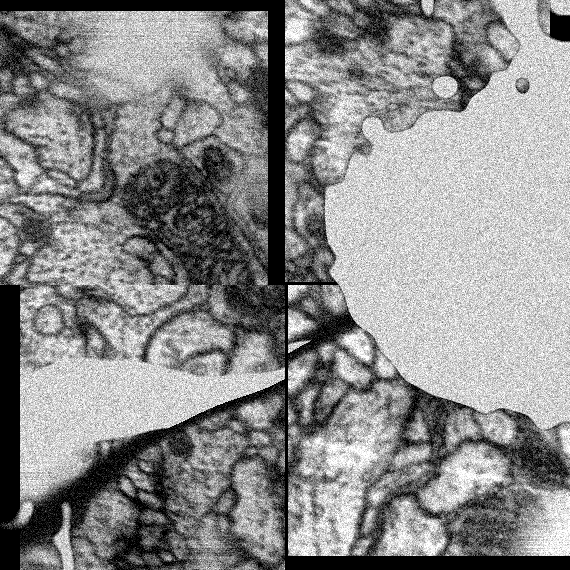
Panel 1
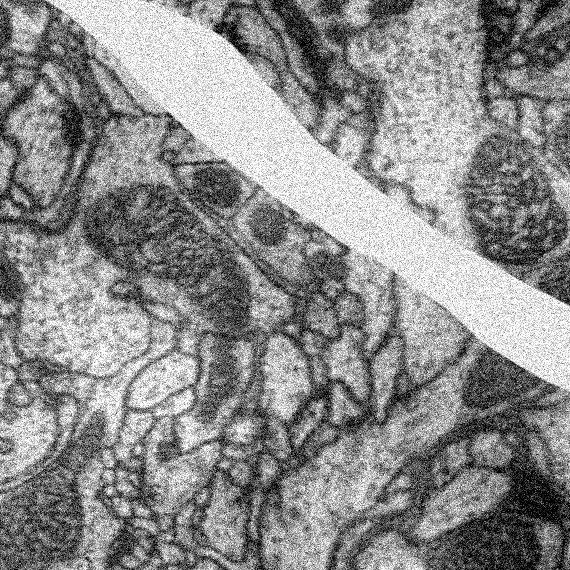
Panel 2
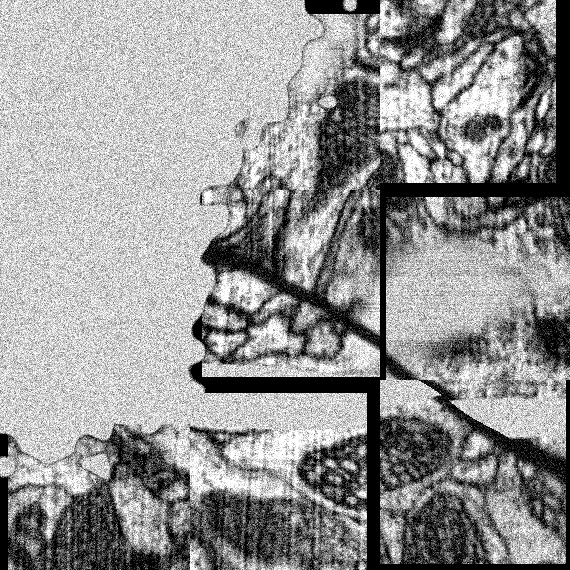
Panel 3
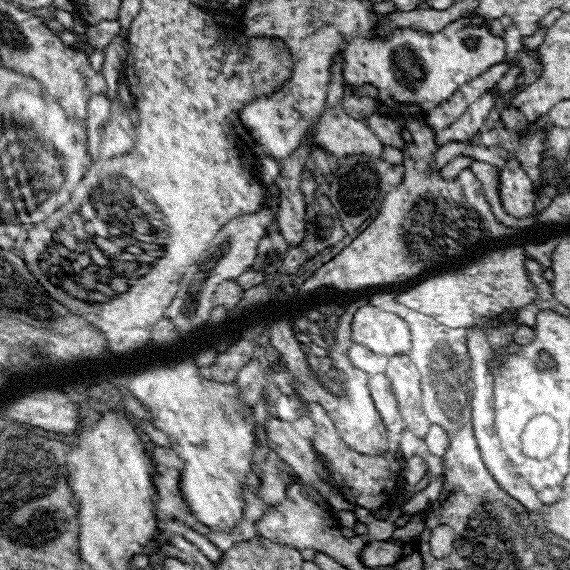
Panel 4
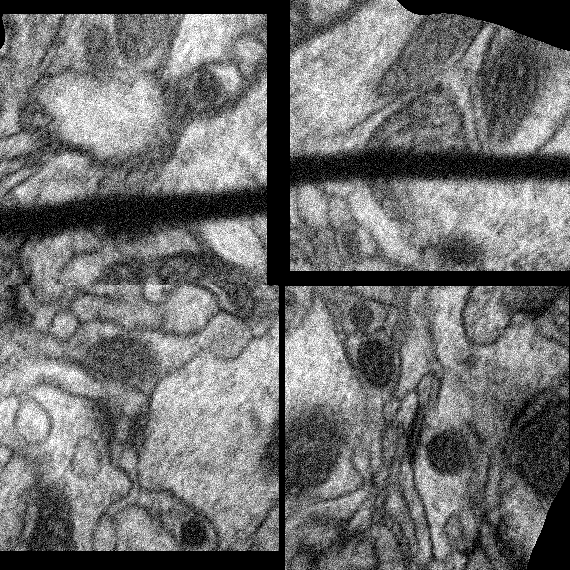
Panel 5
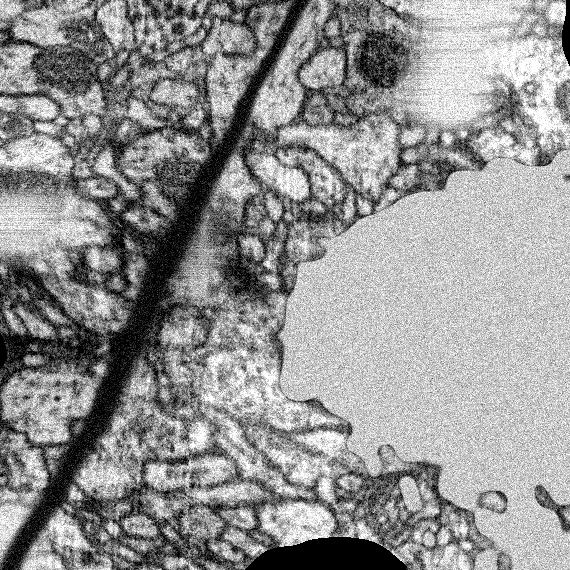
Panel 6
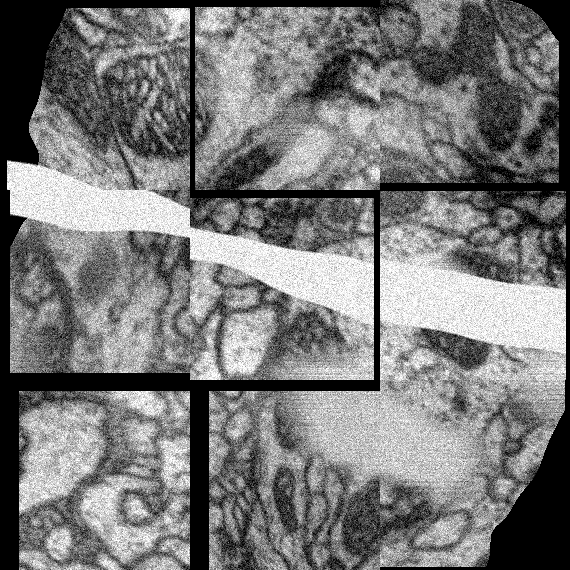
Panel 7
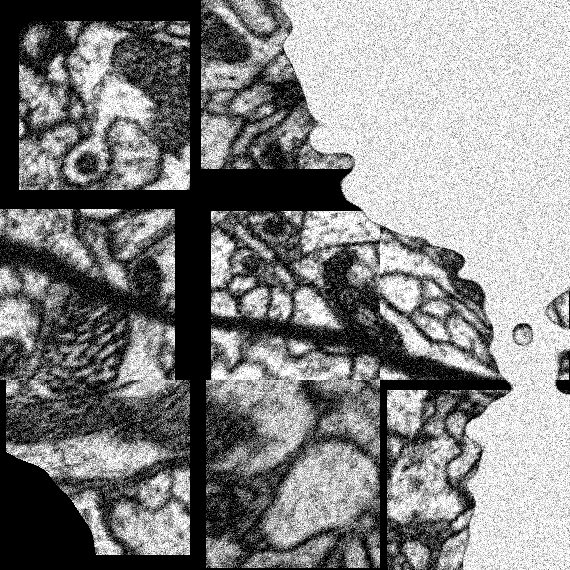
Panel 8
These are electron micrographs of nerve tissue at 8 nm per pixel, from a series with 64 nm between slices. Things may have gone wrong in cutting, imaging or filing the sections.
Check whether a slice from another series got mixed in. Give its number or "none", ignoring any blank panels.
6

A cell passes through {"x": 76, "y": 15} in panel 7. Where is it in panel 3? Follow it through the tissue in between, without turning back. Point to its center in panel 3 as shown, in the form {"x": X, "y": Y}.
{"x": 392, "y": 529}

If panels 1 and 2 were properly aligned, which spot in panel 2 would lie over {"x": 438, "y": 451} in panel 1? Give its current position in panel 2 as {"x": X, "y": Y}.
{"x": 426, "y": 491}

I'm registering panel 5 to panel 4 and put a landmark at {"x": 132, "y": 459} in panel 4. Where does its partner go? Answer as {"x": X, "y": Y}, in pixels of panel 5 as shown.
{"x": 116, "y": 137}

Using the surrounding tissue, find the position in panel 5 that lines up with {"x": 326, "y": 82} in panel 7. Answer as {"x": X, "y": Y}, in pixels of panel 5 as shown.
{"x": 454, "y": 246}

